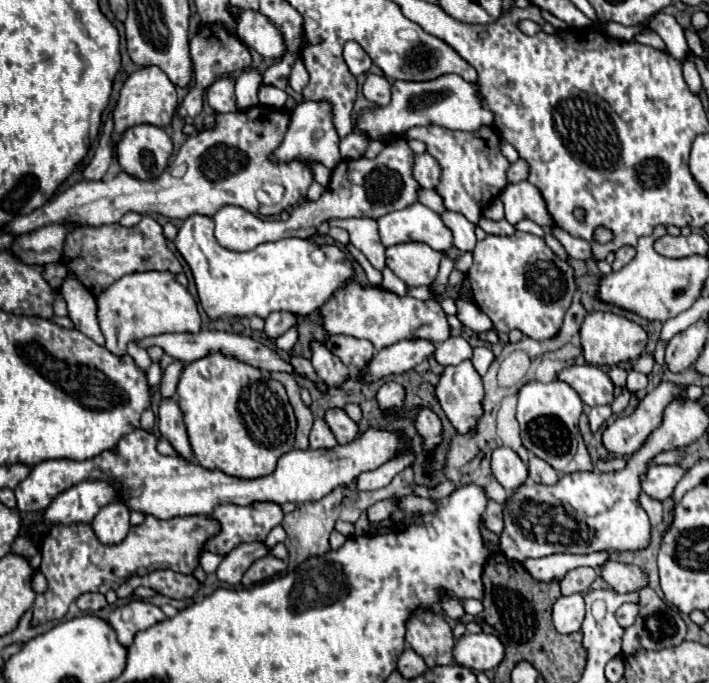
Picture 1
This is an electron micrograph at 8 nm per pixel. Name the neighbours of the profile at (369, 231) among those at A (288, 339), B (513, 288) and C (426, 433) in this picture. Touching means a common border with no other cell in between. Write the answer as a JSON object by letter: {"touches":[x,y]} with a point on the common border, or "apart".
{"A":"apart","B":"apart","C":"apart"}

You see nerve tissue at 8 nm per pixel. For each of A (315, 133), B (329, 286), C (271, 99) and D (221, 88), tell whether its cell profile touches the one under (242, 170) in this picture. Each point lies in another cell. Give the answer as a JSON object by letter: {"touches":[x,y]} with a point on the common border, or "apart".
{"A":{"touches":[279,145]},"B":{"touches":[196,214]},"C":{"touches":[271,108]},"D":{"touches":[226,112]}}

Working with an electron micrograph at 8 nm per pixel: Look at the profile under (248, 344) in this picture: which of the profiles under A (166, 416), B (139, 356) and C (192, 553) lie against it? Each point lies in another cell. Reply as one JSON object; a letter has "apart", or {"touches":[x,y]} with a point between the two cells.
{"A":"apart","B":{"touches":[139,346]},"C":"apart"}

